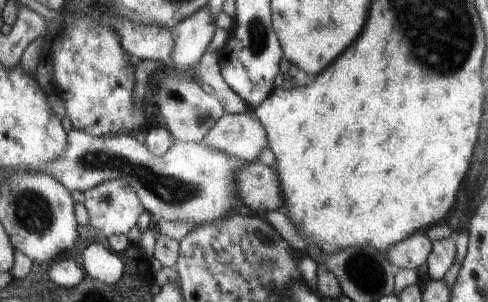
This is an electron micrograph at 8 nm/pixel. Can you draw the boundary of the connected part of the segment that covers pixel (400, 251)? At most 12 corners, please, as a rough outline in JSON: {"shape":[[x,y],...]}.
{"shape":[[427,231],[412,234],[383,254],[398,269],[426,262],[433,241]]}

